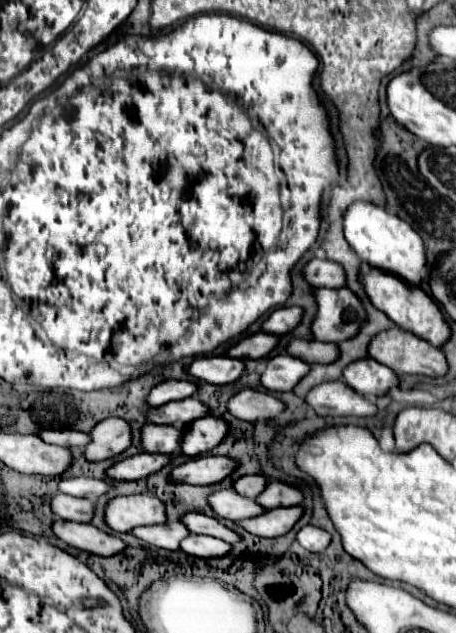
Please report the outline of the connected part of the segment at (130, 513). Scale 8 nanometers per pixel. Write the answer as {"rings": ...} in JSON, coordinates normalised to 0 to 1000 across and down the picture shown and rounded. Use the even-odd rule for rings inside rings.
{"rings":[[[331,779],[252,785],[230,801],[230,823],[257,842],[292,839],[309,829],[353,829],[366,823],[362,795]]]}

